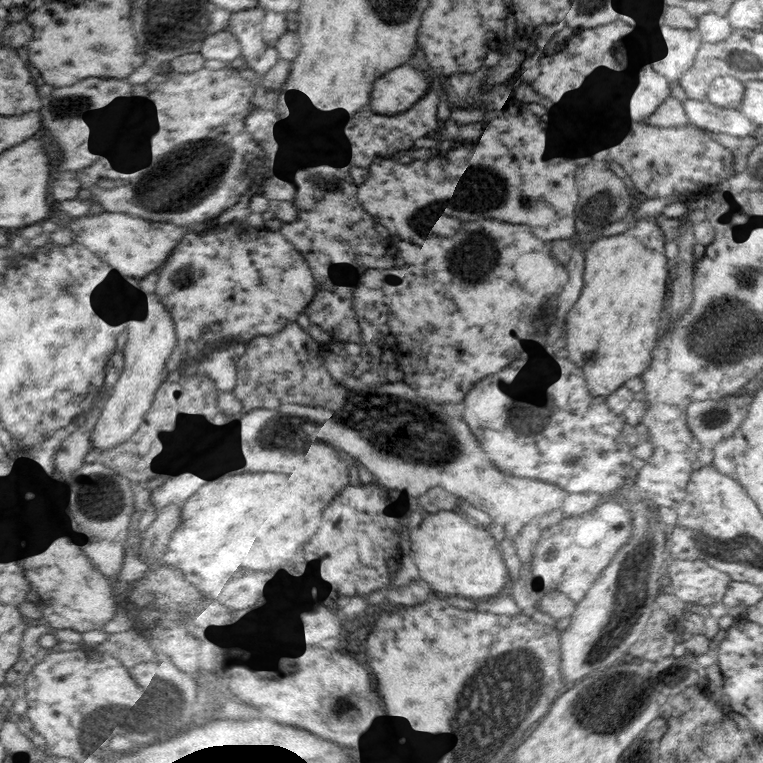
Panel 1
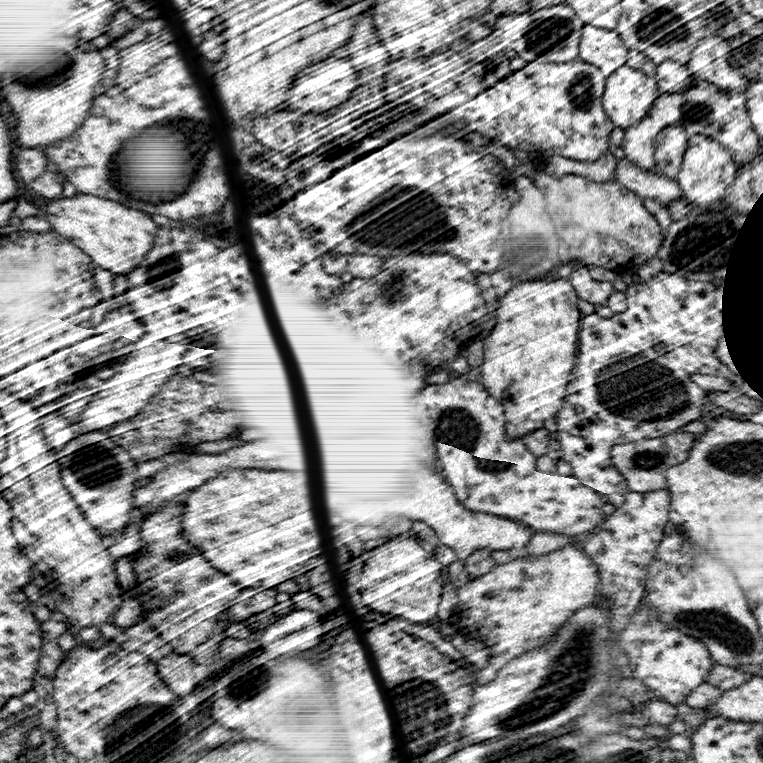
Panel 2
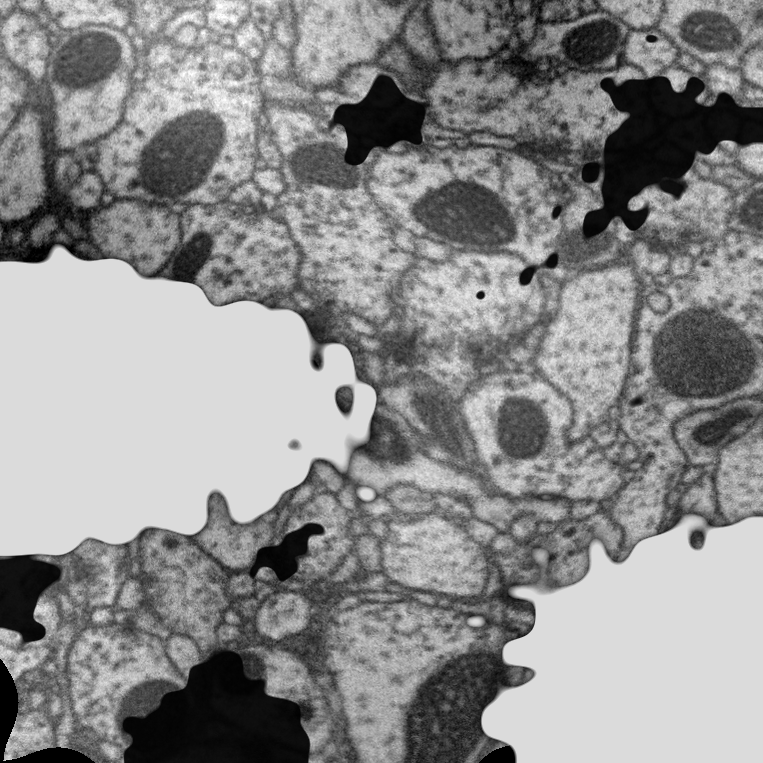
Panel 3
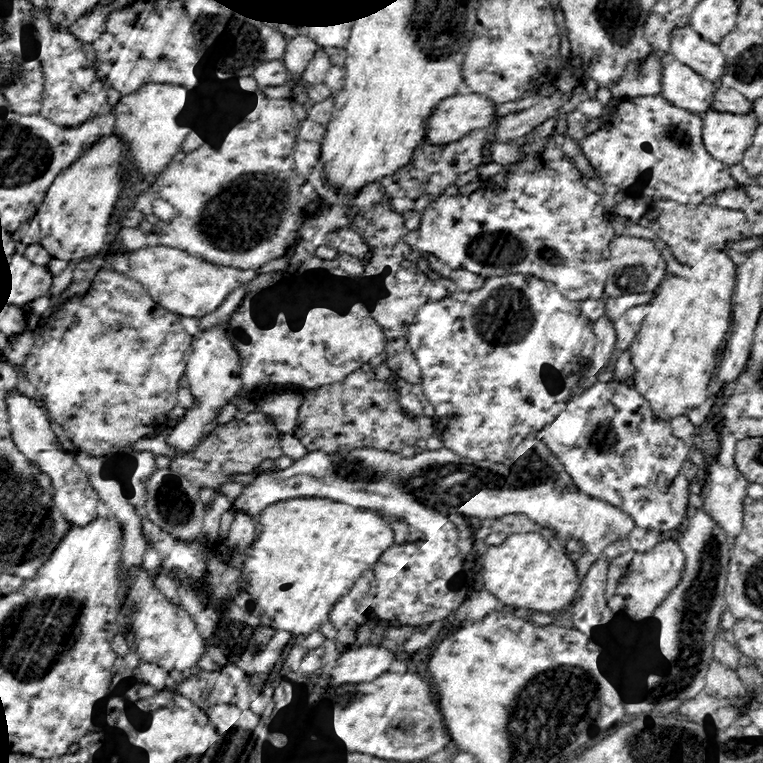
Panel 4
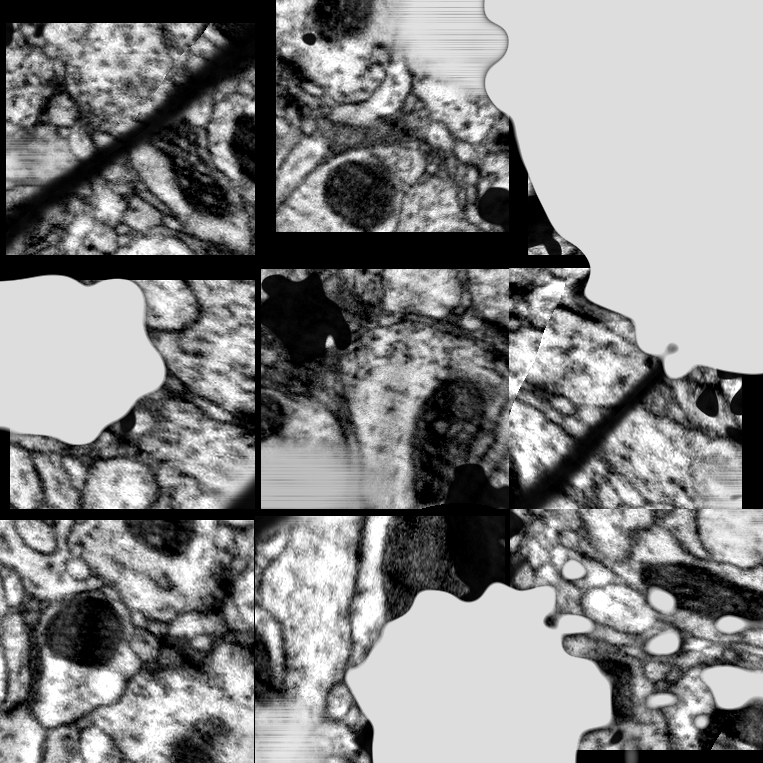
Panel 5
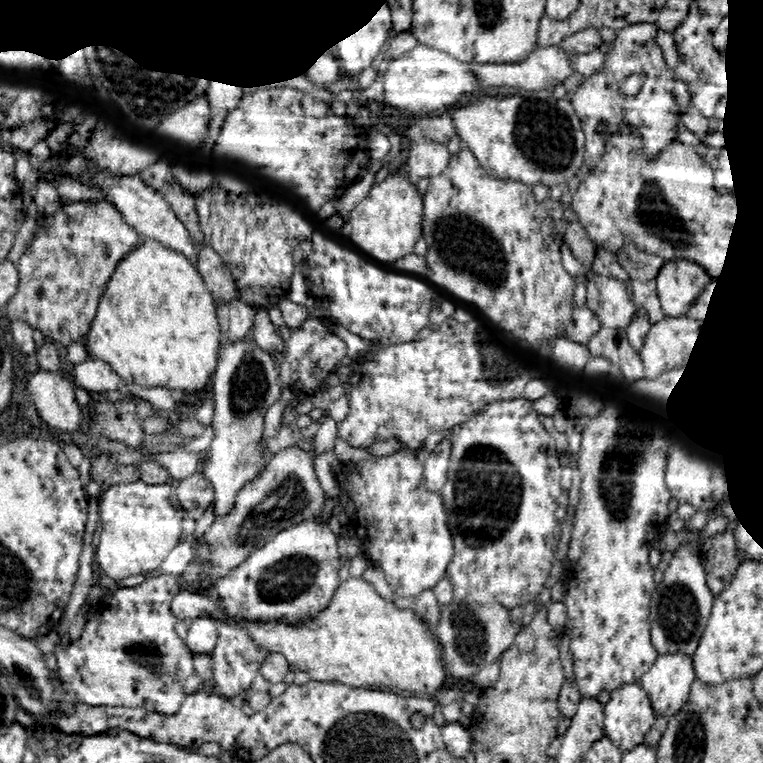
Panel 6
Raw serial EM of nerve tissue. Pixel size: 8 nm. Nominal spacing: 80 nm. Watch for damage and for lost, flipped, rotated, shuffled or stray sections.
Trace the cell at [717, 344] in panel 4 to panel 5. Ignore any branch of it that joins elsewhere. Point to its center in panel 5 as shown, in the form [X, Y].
[315, 589]

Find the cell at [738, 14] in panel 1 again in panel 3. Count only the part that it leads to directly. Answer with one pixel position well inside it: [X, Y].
[761, 68]

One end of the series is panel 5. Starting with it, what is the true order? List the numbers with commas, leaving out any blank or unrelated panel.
5, 6, 3, 2, 1, 4

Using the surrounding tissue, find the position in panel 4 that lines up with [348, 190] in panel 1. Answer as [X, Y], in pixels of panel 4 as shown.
[403, 230]

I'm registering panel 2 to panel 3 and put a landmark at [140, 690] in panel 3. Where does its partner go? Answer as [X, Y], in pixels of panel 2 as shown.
[130, 711]

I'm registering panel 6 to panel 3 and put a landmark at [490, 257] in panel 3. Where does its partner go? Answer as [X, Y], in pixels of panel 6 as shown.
[446, 525]

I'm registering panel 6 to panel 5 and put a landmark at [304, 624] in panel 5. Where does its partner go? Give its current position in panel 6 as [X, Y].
[330, 622]

